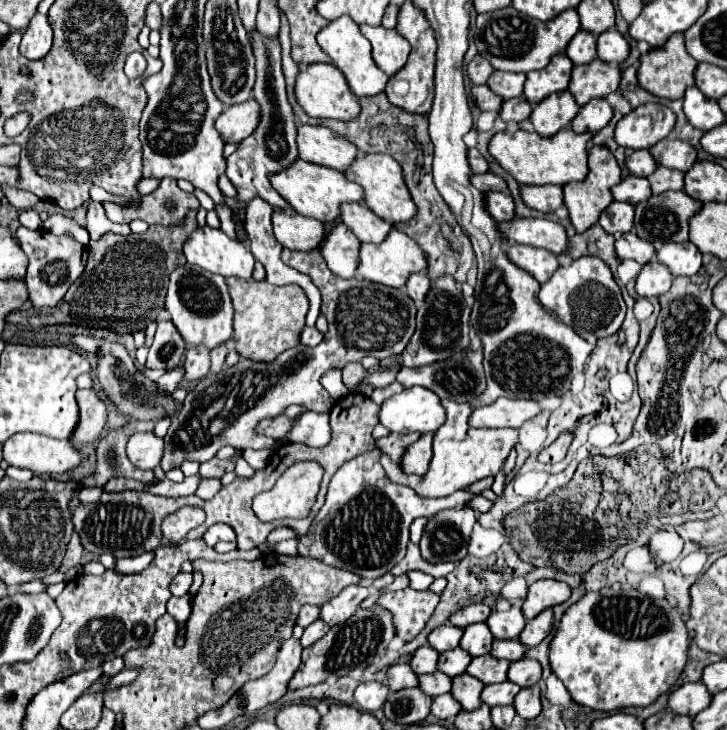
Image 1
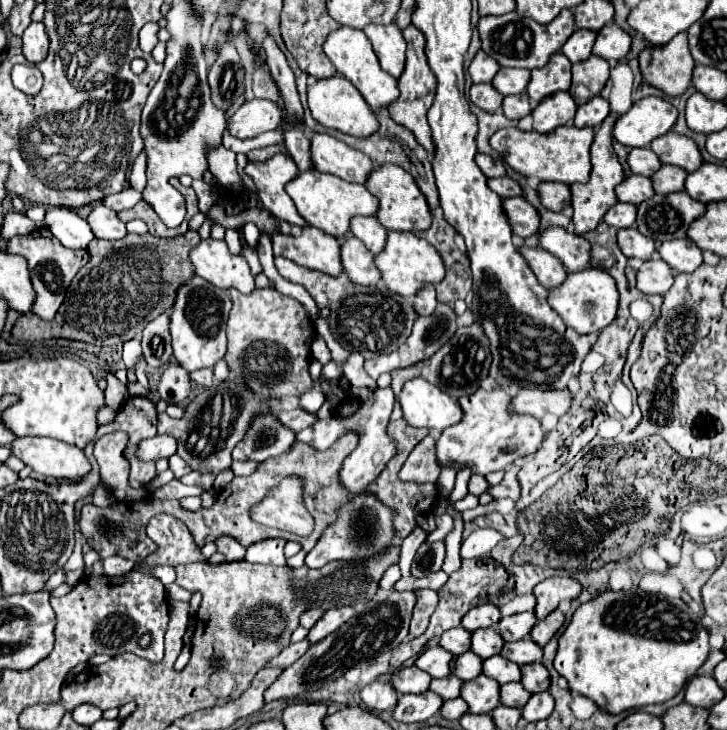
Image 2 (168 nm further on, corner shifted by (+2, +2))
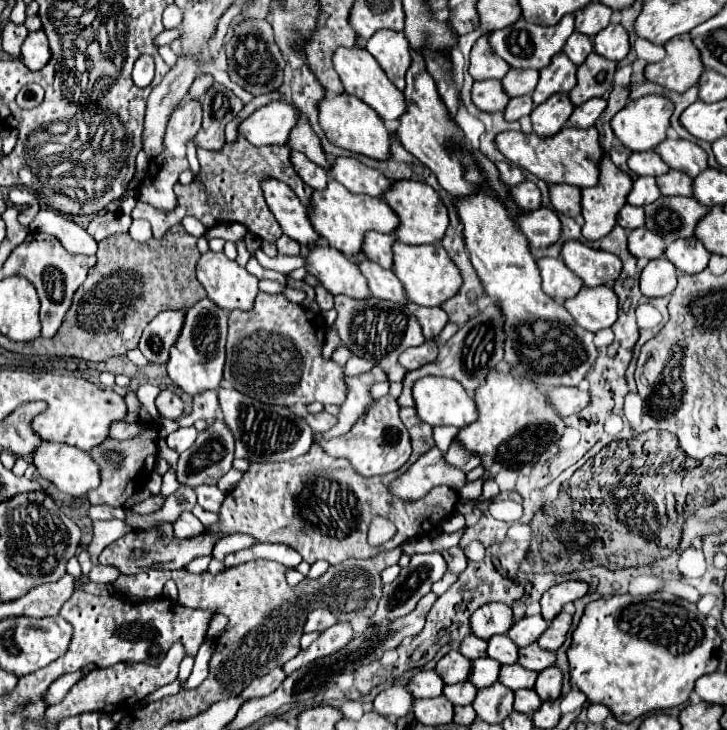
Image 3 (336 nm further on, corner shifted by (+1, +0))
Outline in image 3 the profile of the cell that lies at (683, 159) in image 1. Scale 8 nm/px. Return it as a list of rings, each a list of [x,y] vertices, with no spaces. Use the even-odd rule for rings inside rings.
[[[663,140],[655,152],[663,158],[663,162],[669,168],[681,170],[685,174],[689,174],[691,178],[695,178],[699,172],[703,172],[707,168],[707,154],[701,146],[697,146],[691,140]]]

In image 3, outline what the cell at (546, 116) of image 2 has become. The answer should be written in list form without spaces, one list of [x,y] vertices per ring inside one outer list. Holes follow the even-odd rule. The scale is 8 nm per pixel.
[[[553,94],[543,104],[535,106],[531,112],[531,122],[533,122],[535,134],[541,138],[555,136],[569,122],[573,108],[575,106],[567,94]]]

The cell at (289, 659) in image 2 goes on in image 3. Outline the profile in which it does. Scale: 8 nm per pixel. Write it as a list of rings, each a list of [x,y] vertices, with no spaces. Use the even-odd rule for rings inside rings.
[[[275,668],[275,670],[271,670],[271,674],[265,674],[265,676],[253,680],[253,682],[241,692],[241,696],[247,698],[247,700],[259,698],[259,696],[267,696],[267,694],[271,694],[283,680],[285,680],[283,668]]]

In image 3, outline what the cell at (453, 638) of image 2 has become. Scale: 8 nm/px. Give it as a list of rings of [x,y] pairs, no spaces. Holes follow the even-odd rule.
[[[469,634],[469,636],[461,642],[459,652],[461,652],[463,656],[467,656],[469,660],[475,660],[475,658],[487,656],[487,654],[485,654],[485,648],[487,648],[487,642],[485,642],[485,640],[477,638],[475,634]]]

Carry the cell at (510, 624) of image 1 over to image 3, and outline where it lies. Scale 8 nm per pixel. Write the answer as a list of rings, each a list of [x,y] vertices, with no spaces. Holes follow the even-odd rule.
[[[541,614],[525,616],[525,618],[517,620],[517,622],[509,628],[507,636],[509,636],[519,648],[523,648],[523,646],[529,646],[531,642],[535,642],[535,640],[545,632],[545,628],[547,628],[547,622],[543,620]]]

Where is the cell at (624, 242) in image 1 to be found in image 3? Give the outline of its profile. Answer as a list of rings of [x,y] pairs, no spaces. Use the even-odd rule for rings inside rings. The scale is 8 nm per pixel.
[[[635,228],[629,232],[629,252],[635,258],[659,258],[663,256],[665,242],[657,234],[651,234],[647,228]]]

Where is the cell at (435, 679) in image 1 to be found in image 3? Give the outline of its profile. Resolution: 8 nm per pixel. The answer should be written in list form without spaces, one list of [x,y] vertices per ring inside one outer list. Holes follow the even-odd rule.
[[[465,680],[465,682],[459,682],[459,684],[447,684],[443,688],[443,696],[451,702],[451,704],[471,704],[473,698],[477,694],[477,688]]]

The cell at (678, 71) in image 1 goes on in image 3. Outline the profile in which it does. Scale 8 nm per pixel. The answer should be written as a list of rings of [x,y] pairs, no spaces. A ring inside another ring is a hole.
[[[689,34],[671,38],[665,44],[665,50],[667,50],[665,60],[645,66],[645,78],[667,90],[683,94],[693,84],[697,84],[703,72],[699,50],[691,44]]]

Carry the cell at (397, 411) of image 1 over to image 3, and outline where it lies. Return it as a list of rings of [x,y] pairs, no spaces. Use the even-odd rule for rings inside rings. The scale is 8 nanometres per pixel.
[[[425,376],[415,380],[413,384],[413,400],[415,400],[415,410],[417,416],[431,424],[431,426],[455,426],[455,428],[463,428],[469,426],[471,422],[477,420],[477,410],[475,410],[475,402],[473,396],[469,396],[465,392],[463,386],[459,386],[459,382],[449,380],[449,378],[437,378],[437,376]]]

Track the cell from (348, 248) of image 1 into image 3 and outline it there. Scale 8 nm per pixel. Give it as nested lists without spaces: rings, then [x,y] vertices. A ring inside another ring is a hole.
[[[367,258],[359,260],[357,268],[367,278],[367,286],[373,296],[383,298],[383,300],[393,300],[393,302],[407,302],[407,298],[403,294],[403,286],[391,270],[385,270]]]

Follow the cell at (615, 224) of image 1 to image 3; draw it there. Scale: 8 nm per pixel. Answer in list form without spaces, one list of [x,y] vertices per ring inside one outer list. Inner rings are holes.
[[[625,204],[617,216],[617,224],[621,228],[625,228],[627,232],[631,232],[633,228],[641,228],[645,222],[645,216],[643,216],[643,208],[637,208],[637,206],[631,206],[631,204]]]

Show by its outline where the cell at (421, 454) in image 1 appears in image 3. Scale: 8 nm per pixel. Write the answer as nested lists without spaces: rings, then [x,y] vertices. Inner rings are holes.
[[[431,448],[399,478],[391,482],[391,492],[403,500],[415,500],[425,496],[431,488],[445,484],[459,492],[465,486],[465,474],[449,466],[437,448]]]

